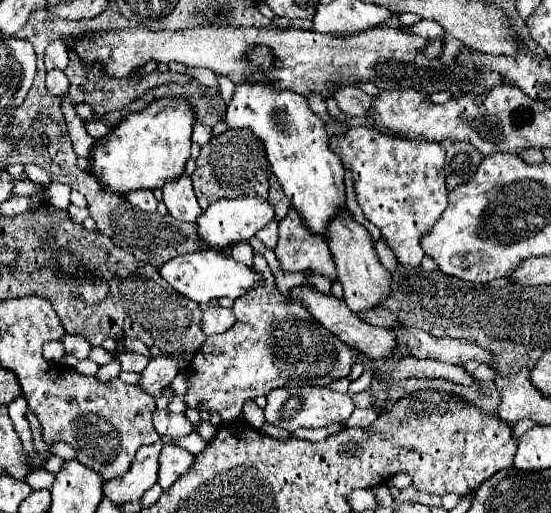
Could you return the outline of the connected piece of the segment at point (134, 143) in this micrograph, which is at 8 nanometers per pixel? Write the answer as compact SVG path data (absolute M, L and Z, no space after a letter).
M161 98L141 112L129 114L119 126L99 138L91 148L91 174L103 188L117 196L147 188L163 188L165 182L179 178L191 156L191 132L195 112L185 100Z

